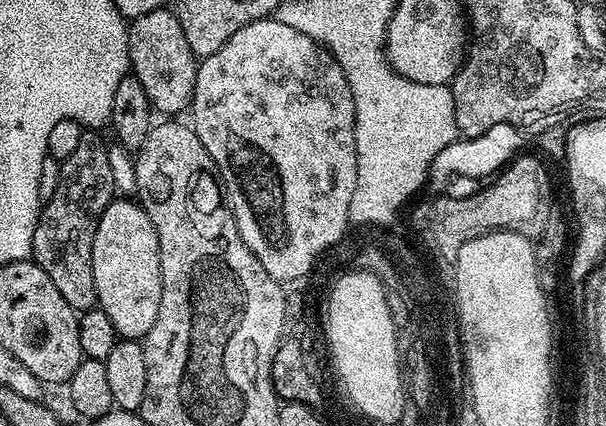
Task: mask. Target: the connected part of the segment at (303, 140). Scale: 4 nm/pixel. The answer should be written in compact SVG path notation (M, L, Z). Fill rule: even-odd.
M279 17L259 19L250 25L242 25L238 33L222 45L214 53L203 56L199 60L194 81L194 93L192 94L192 106L190 108L190 126L196 132L198 141L206 145L206 153L216 166L216 173L220 176L223 194L230 208L230 214L238 225L238 233L254 257L262 261L262 269L272 279L276 279L281 285L286 285L293 275L300 275L308 270L308 264L320 251L324 244L337 246L339 239L343 237L344 230L350 227L348 214L350 213L350 197L354 197L354 185L358 185L358 153L354 141L354 125L356 114L354 113L354 97L350 93L350 81L346 81L346 73L342 73L342 65L328 51L327 47L314 42L309 35L294 29L283 23Z

